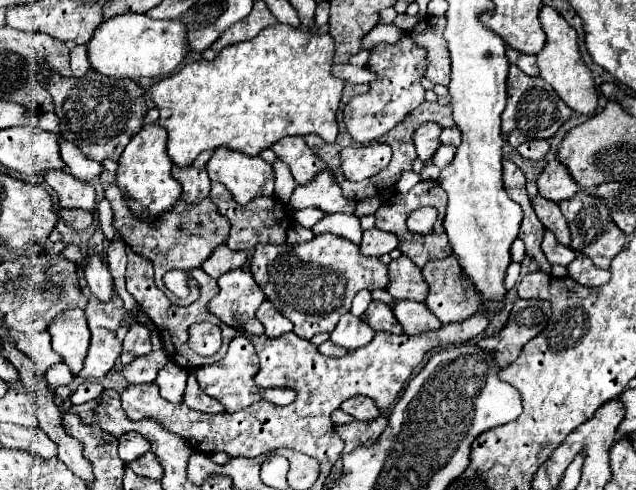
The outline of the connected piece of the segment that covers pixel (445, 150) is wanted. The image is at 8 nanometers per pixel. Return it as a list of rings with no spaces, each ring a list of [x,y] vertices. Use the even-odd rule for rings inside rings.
[[[441,145],[441,147],[437,149],[435,157],[433,157],[433,163],[443,169],[443,167],[447,167],[447,165],[453,161],[453,157],[455,157],[455,149],[449,147],[449,145]]]

